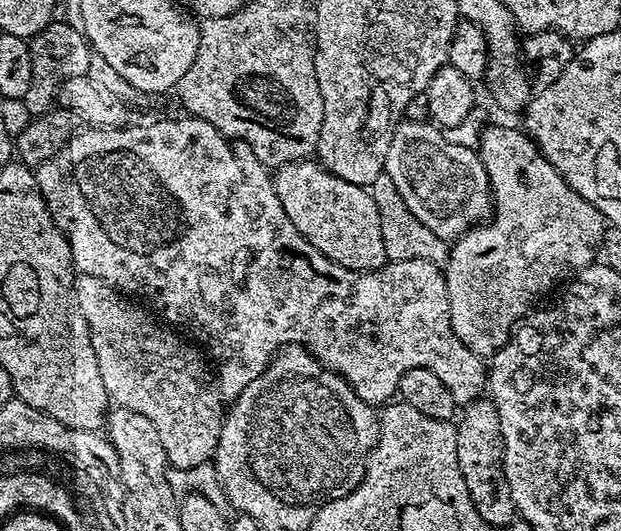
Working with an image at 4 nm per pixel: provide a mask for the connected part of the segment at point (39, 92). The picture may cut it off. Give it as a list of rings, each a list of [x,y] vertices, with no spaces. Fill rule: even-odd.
[[[54,19],[47,28],[36,33],[29,41],[31,87],[27,87],[27,95],[23,100],[31,115],[46,113],[47,110],[54,108],[59,87],[63,87],[67,79],[85,76],[89,66],[91,46],[86,41],[84,32],[76,24],[73,25]]]

